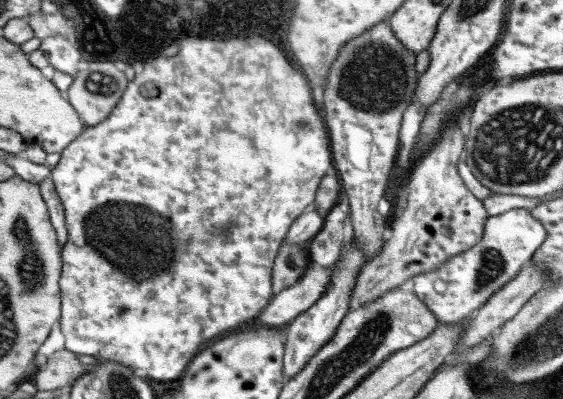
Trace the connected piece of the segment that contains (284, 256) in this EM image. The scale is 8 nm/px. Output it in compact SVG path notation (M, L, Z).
M283 240L272 264L270 285L273 294L295 284L308 264L303 245L289 244Z

